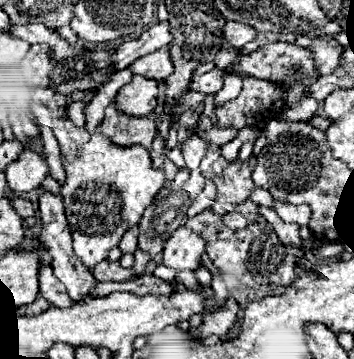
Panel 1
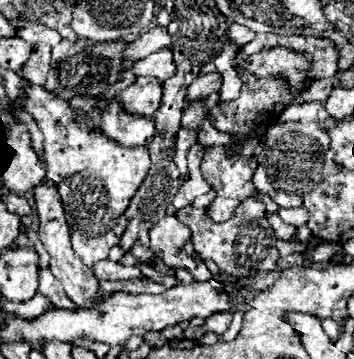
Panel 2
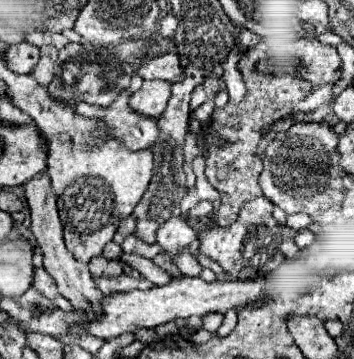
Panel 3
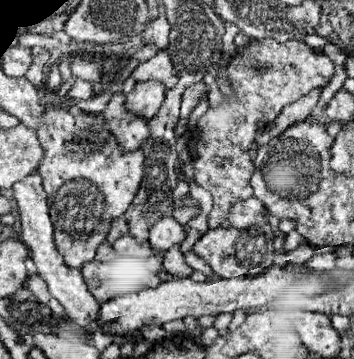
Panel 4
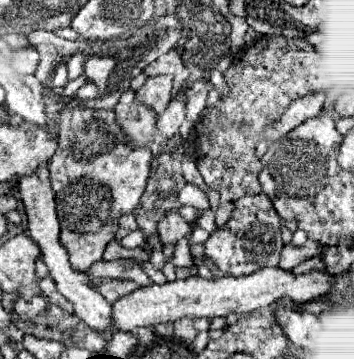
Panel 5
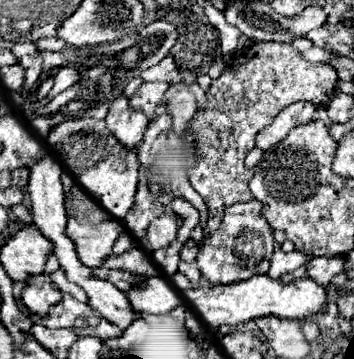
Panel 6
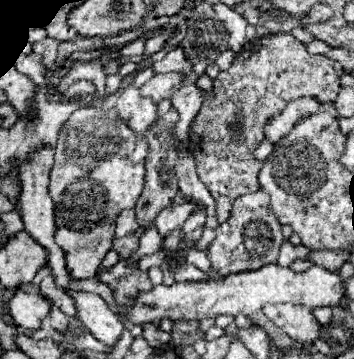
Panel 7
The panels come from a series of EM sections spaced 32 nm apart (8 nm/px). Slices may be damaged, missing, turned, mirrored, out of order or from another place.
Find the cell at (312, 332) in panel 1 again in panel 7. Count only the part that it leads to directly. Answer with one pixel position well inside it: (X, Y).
(298, 322)

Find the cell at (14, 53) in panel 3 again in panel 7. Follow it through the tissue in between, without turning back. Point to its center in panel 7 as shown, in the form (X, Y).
(30, 65)

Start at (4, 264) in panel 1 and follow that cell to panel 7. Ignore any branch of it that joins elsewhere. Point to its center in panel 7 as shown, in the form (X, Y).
(19, 261)

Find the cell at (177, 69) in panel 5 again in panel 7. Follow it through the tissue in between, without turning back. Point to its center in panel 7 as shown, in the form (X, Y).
(176, 62)

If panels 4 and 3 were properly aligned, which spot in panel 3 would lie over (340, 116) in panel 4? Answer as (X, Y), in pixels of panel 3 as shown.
(348, 114)

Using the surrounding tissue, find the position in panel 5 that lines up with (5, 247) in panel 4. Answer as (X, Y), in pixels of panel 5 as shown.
(13, 245)

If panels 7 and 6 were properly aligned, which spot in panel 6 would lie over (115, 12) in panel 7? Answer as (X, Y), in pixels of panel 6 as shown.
(107, 19)

